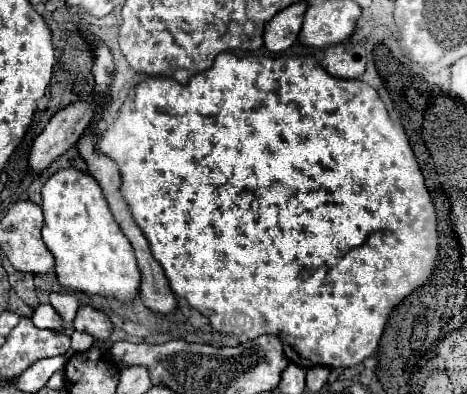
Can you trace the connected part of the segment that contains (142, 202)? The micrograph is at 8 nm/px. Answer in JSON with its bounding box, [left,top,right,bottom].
[94,52,438,370]

